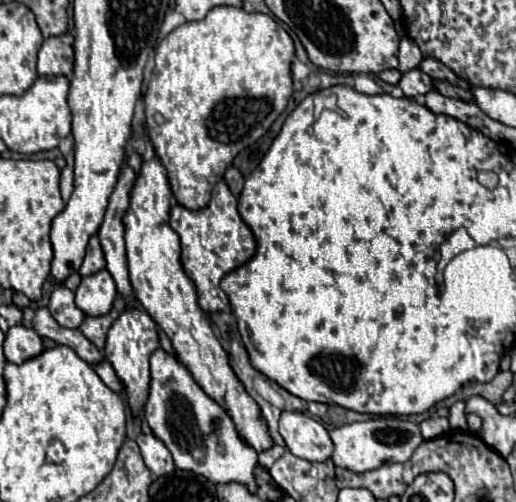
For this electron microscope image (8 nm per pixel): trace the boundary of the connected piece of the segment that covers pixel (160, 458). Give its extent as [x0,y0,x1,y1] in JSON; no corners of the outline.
[136,434,174,476]

